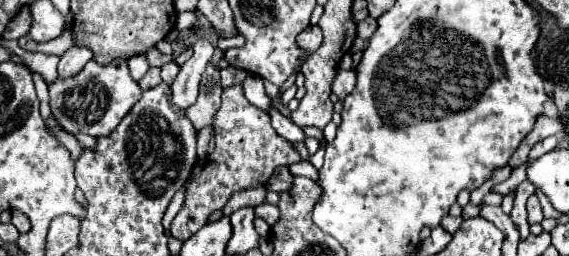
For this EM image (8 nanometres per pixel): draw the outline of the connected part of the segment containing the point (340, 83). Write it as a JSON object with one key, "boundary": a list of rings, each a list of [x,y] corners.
{"boundary":[[[340,70],[338,76],[336,76],[334,82],[332,82],[332,92],[334,92],[340,100],[344,100],[344,98],[354,90],[354,84],[356,84],[356,72],[354,72],[354,70],[350,70],[350,72]]]}

